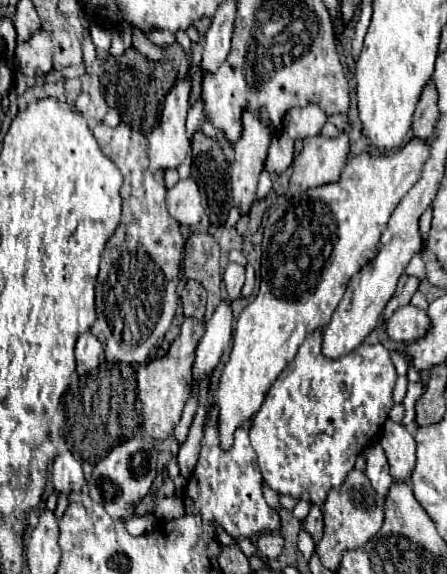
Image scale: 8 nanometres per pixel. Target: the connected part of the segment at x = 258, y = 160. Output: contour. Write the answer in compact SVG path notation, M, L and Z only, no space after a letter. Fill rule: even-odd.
M250 109L244 111L242 115L242 137L236 141L234 145L234 151L236 151L236 157L230 165L230 179L232 179L232 197L234 197L234 203L236 207L240 209L240 213L248 213L248 209L252 207L254 203L254 193L256 193L256 183L258 183L258 175L260 171L264 169L264 161L266 161L266 153L268 153L268 147L270 147L270 141L272 141L272 135L274 135L274 129L270 125L270 119L260 119L258 115L254 115Z

